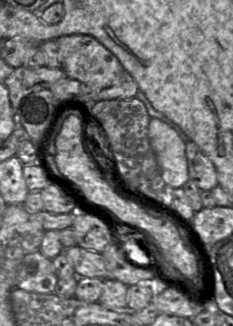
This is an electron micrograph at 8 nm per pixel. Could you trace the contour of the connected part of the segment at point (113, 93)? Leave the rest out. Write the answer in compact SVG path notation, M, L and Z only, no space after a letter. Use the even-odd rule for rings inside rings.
M71 34L55 39L61 68L68 78L78 80L91 89L93 102L109 99L131 99L138 92L138 85L118 59L103 44L90 35Z

